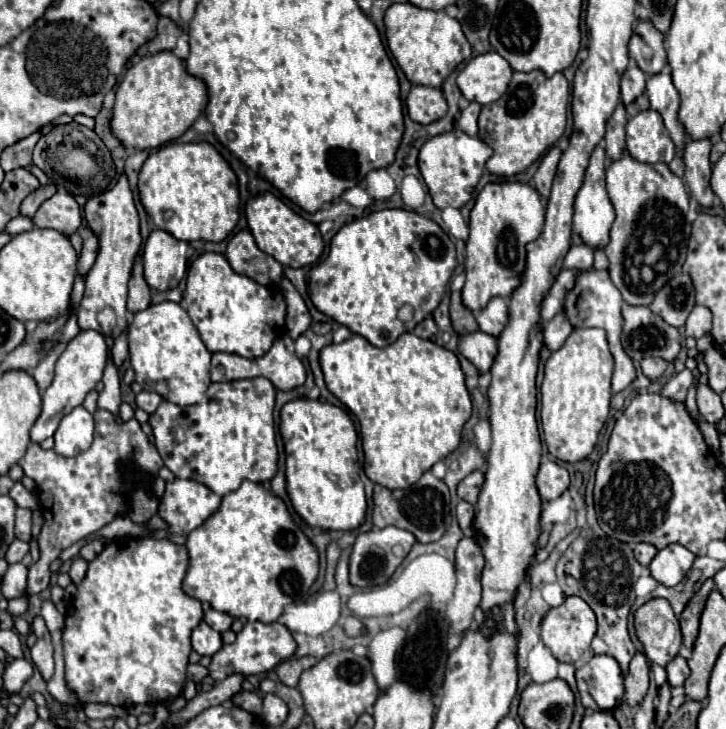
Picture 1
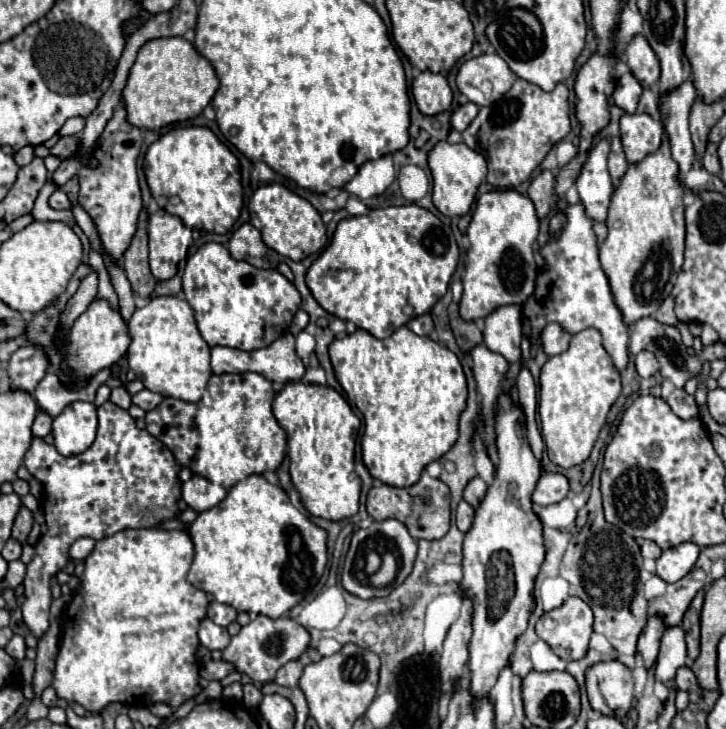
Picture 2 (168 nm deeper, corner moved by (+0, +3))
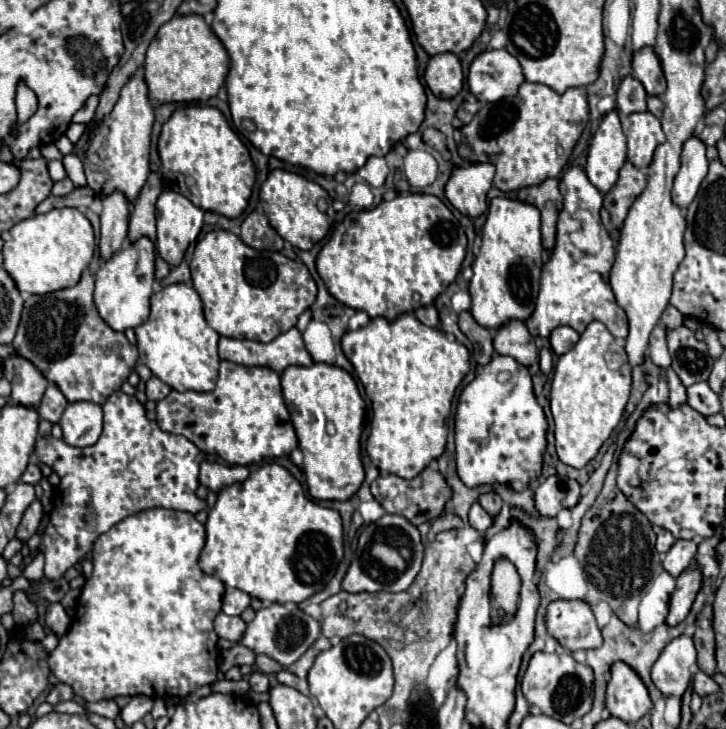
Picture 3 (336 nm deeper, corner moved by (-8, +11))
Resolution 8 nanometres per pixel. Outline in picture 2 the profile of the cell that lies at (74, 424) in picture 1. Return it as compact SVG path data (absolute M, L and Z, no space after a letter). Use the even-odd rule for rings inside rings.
M72 402L52 424L54 446L62 456L74 456L88 450L96 438L96 406L90 402Z

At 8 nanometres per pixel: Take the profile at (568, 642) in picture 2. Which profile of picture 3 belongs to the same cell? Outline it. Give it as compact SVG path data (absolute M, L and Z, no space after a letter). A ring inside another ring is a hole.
M554 600L554 602L550 602L548 612L546 612L546 622L548 622L548 634L554 636L570 652L598 648L602 644L600 628L596 626L596 618L592 614L592 608L582 600Z

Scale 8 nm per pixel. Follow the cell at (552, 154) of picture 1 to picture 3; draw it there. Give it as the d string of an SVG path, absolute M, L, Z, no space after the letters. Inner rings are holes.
M548 178L542 184L528 188L526 202L540 210L540 214L542 214L542 246L546 250L552 250L554 242L556 242L556 220L562 210L562 194L558 190L558 180Z

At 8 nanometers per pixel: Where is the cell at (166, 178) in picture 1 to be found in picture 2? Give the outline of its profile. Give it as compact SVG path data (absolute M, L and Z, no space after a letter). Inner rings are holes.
M182 126L162 134L144 156L144 176L158 206L178 216L188 228L226 234L240 216L242 184L238 158L208 128Z

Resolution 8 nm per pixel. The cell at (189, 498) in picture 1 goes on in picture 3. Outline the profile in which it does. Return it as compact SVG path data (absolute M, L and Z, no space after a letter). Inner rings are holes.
M204 460L204 462L200 464L200 484L204 484L206 488L210 488L210 490L214 490L214 492L222 490L222 488L228 486L228 484L246 480L248 474L250 474L250 472L248 472L246 466L226 468L224 464L208 462L208 460Z

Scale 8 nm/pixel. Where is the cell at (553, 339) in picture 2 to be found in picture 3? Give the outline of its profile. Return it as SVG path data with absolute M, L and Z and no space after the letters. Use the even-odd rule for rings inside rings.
M558 326L558 328L554 328L552 334L550 334L552 352L556 356L566 354L568 350L574 348L574 344L578 342L578 338L580 338L580 334L574 328L570 328L570 326Z

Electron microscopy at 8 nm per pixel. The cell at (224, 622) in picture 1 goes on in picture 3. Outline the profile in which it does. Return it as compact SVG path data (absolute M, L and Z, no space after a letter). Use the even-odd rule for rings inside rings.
M226 588L226 594L224 594L224 604L222 604L222 612L226 612L228 616L238 616L242 614L248 606L250 606L250 596L242 590L236 590L236 588Z

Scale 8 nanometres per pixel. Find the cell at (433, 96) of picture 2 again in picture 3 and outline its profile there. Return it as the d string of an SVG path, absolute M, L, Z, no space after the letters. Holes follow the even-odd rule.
M452 52L432 56L426 66L424 80L428 88L434 92L434 96L454 98L462 90L462 84L464 84L464 72L462 72L460 58Z

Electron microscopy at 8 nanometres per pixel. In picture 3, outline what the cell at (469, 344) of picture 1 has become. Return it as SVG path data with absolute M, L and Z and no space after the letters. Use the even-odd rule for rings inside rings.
M494 354L484 372L460 394L455 415L455 462L458 478L468 488L484 484L510 486L514 480L528 486L542 472L548 420L536 402L526 366L510 356Z

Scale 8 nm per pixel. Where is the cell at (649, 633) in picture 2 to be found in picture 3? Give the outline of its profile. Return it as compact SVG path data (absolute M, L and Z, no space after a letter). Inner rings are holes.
M692 564L676 578L676 590L670 600L670 612L668 612L666 624L676 626L688 616L700 586L702 586L702 572L696 564Z

